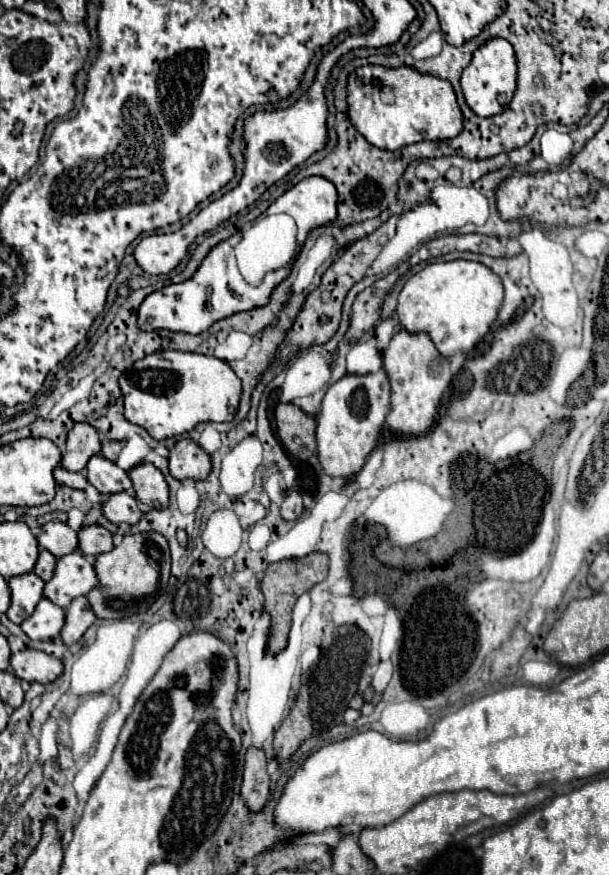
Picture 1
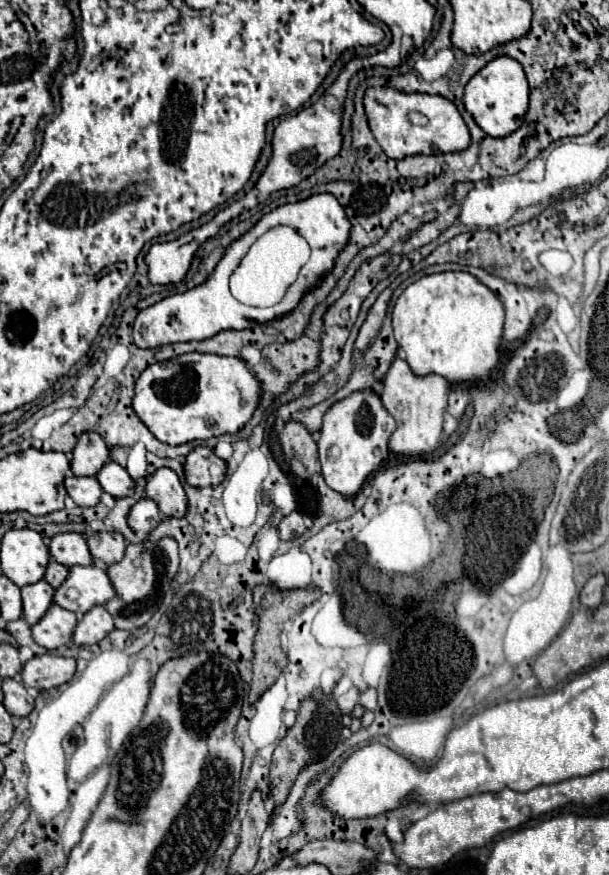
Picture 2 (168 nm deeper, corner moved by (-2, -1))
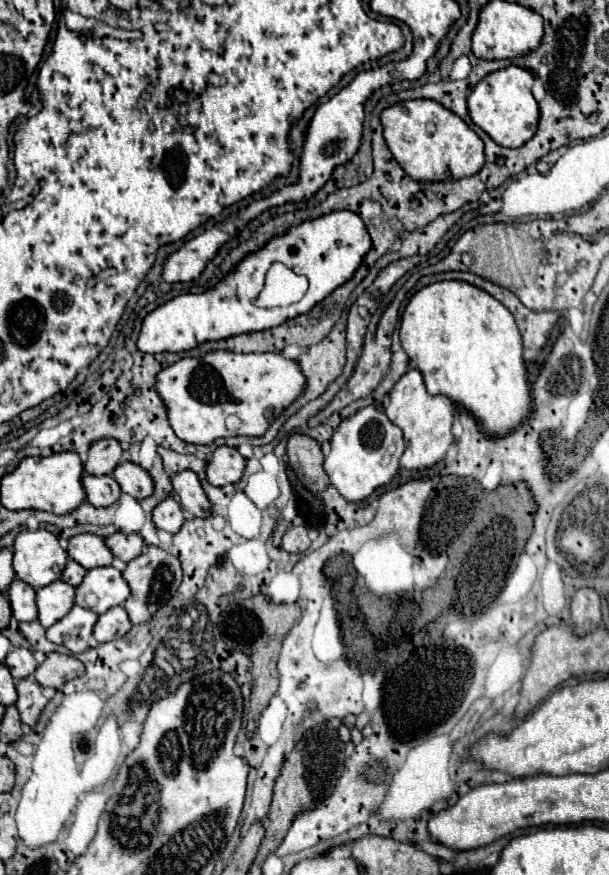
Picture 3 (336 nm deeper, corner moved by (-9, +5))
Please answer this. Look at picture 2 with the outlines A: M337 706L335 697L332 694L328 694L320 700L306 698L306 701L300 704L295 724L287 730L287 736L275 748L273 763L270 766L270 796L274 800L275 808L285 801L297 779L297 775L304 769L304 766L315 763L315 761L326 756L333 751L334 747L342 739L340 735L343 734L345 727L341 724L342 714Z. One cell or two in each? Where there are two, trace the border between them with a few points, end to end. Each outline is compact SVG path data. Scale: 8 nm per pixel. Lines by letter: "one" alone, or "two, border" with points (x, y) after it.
A: one

